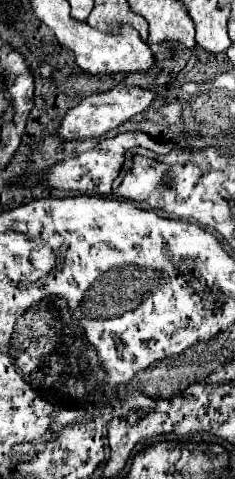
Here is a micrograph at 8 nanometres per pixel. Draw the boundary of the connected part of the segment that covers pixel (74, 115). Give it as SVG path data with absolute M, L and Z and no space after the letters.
M116 85L110 91L104 93L96 93L90 95L86 99L82 99L76 107L72 107L64 119L62 125L58 129L60 139L68 139L68 141L76 141L76 139L92 139L92 137L102 137L104 133L108 133L110 129L118 127L120 123L132 119L134 115L142 113L154 99L154 93L142 87L128 87L128 85Z

